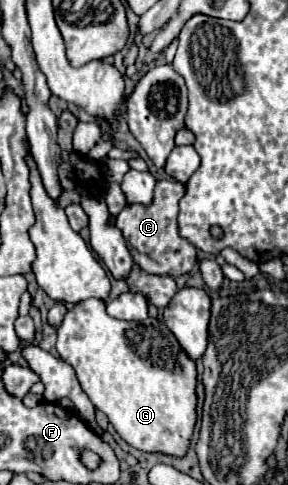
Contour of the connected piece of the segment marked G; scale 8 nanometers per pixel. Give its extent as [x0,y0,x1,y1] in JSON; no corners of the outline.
[55,299,197,455]

